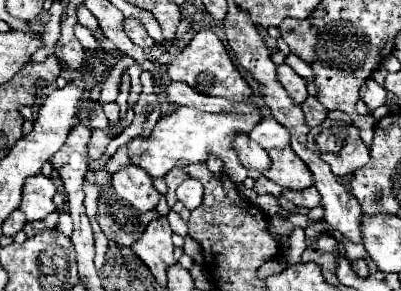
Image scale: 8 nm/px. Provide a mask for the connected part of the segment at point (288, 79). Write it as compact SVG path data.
M286 63L278 65L276 75L278 75L280 85L282 85L282 87L288 91L288 95L294 99L294 103L300 105L300 103L308 97L308 93L306 93L306 81L304 81L290 65L286 65Z

